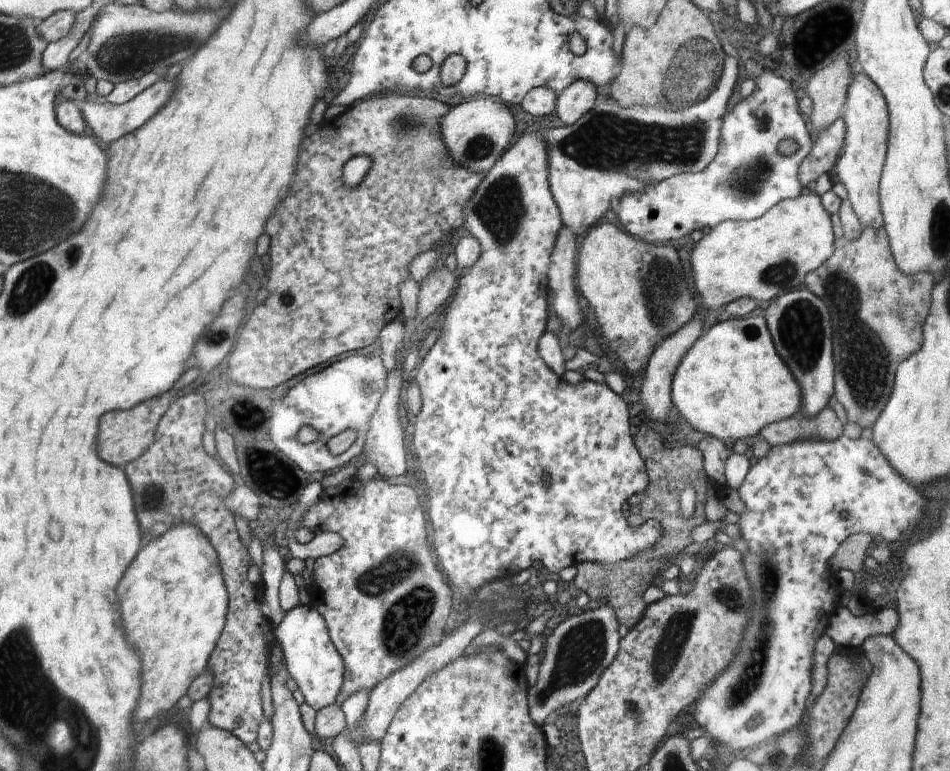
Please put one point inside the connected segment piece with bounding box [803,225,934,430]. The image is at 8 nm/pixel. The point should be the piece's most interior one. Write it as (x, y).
(877, 314)

